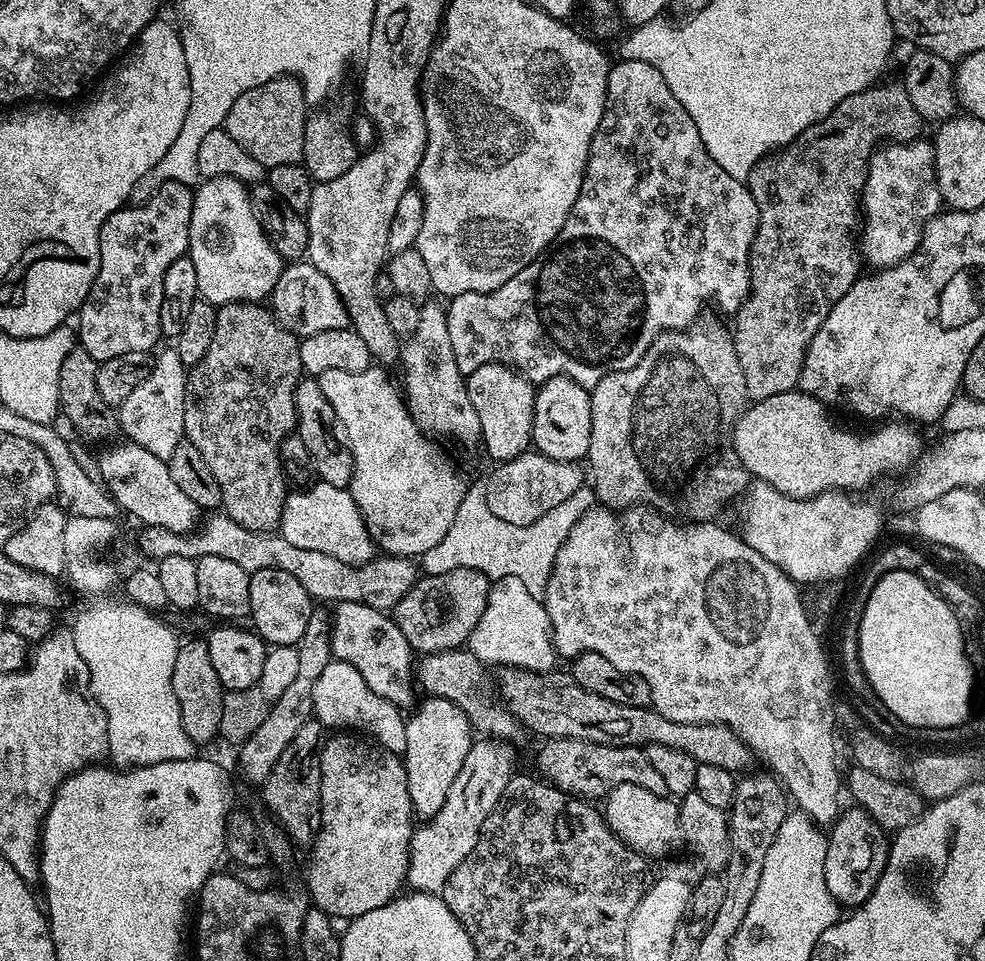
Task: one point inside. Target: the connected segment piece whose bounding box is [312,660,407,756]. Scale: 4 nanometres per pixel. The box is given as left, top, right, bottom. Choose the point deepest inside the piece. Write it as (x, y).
(340, 698)

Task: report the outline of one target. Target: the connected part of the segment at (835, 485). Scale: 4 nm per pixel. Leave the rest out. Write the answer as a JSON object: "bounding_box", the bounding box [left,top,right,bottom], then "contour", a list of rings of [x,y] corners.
{"bounding_box":[732,390,926,500],"contour":[[[793,390],[774,394],[765,400],[749,403],[736,419],[732,428],[732,445],[748,471],[749,477],[762,480],[774,486],[784,496],[805,500],[823,492],[847,492],[860,494],[863,488],[868,488],[879,476],[892,476],[895,472],[907,473],[921,459],[926,443],[915,432],[911,423],[900,418],[892,418],[880,422],[873,432],[847,432],[832,421],[833,413],[828,405],[810,394]]]}

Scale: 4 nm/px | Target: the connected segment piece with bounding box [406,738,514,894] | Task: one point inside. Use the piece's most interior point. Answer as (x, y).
(437, 848)

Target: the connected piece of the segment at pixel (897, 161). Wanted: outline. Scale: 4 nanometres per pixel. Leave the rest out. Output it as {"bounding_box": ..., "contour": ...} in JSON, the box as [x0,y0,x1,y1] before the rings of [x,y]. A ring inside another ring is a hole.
{"bounding_box":[858,138,942,269],"contour":[[[924,138],[888,142],[873,151],[868,162],[868,176],[864,179],[862,193],[862,228],[864,233],[858,236],[858,252],[869,269],[889,268],[906,257],[911,256],[924,236],[924,227],[942,211],[942,201],[934,166],[934,150]]]}

